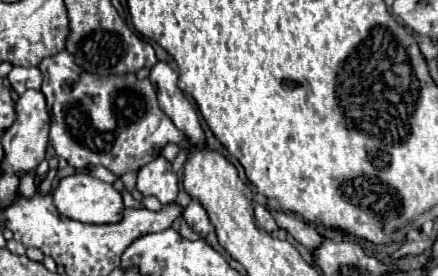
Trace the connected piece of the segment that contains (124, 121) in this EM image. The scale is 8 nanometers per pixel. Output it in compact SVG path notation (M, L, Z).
M69 51L45 57L39 69L43 73L41 91L51 115L49 141L57 155L77 173L87 173L89 165L103 165L121 177L157 159L167 143L179 145L185 139L175 123L161 111L149 79L137 79L135 73L109 75L107 79L87 75L87 71L75 67Z

